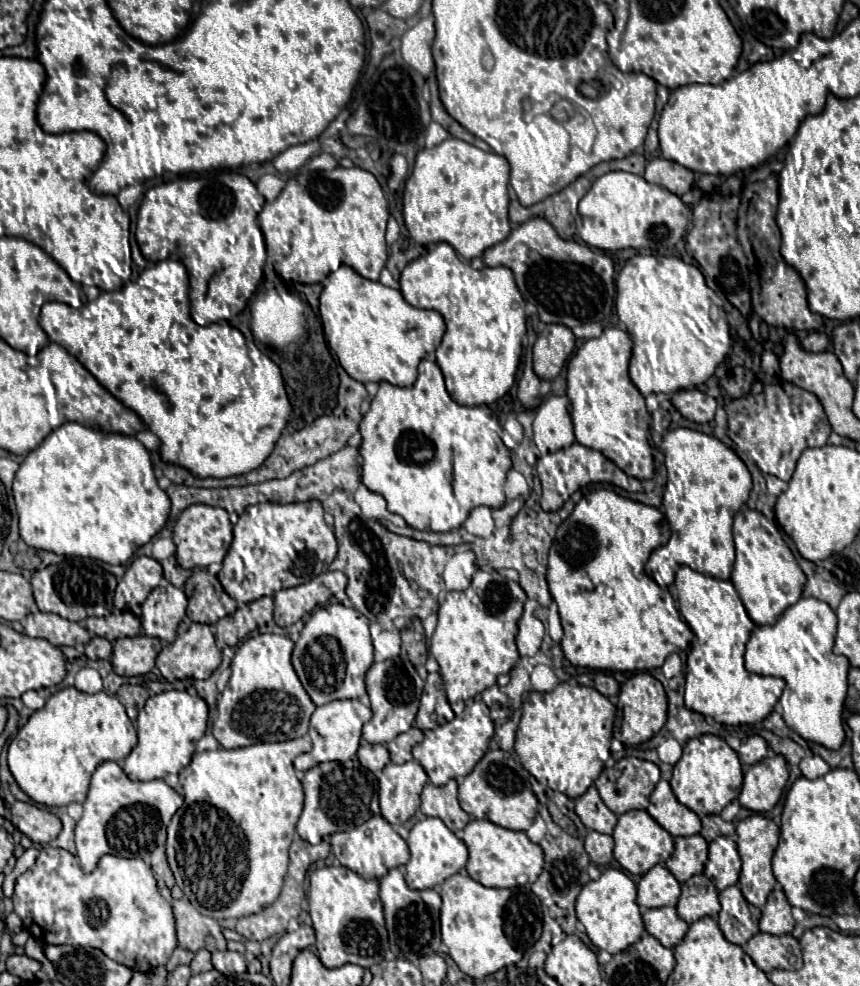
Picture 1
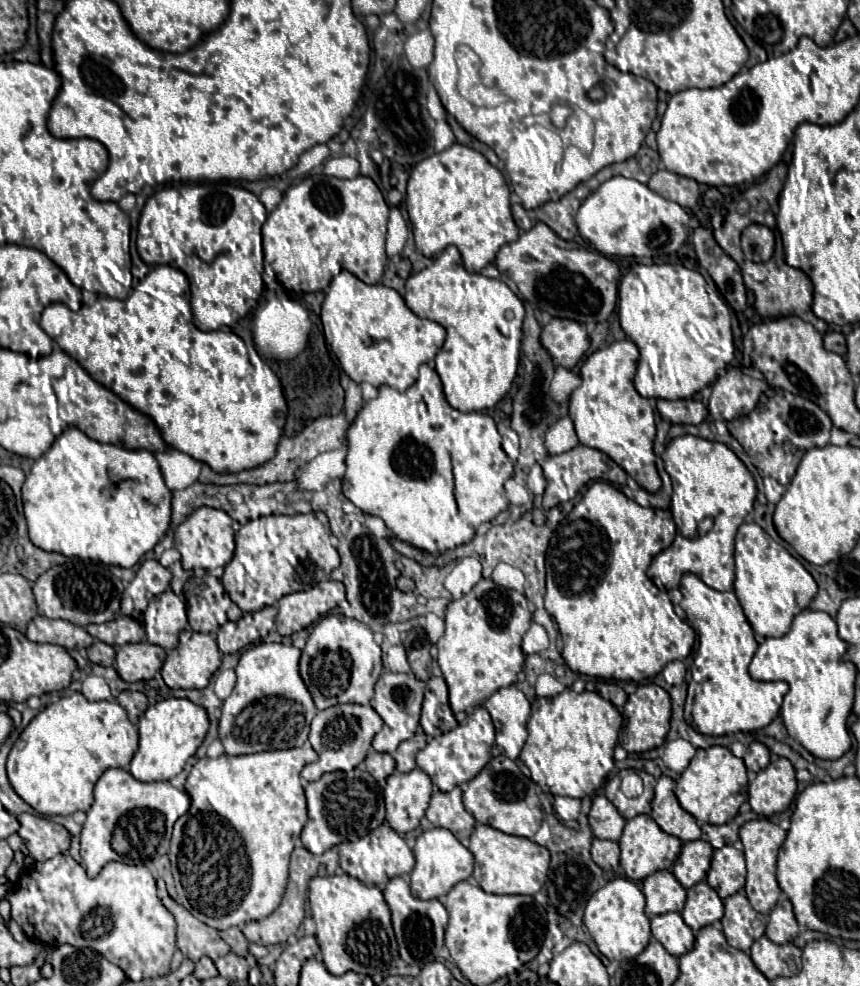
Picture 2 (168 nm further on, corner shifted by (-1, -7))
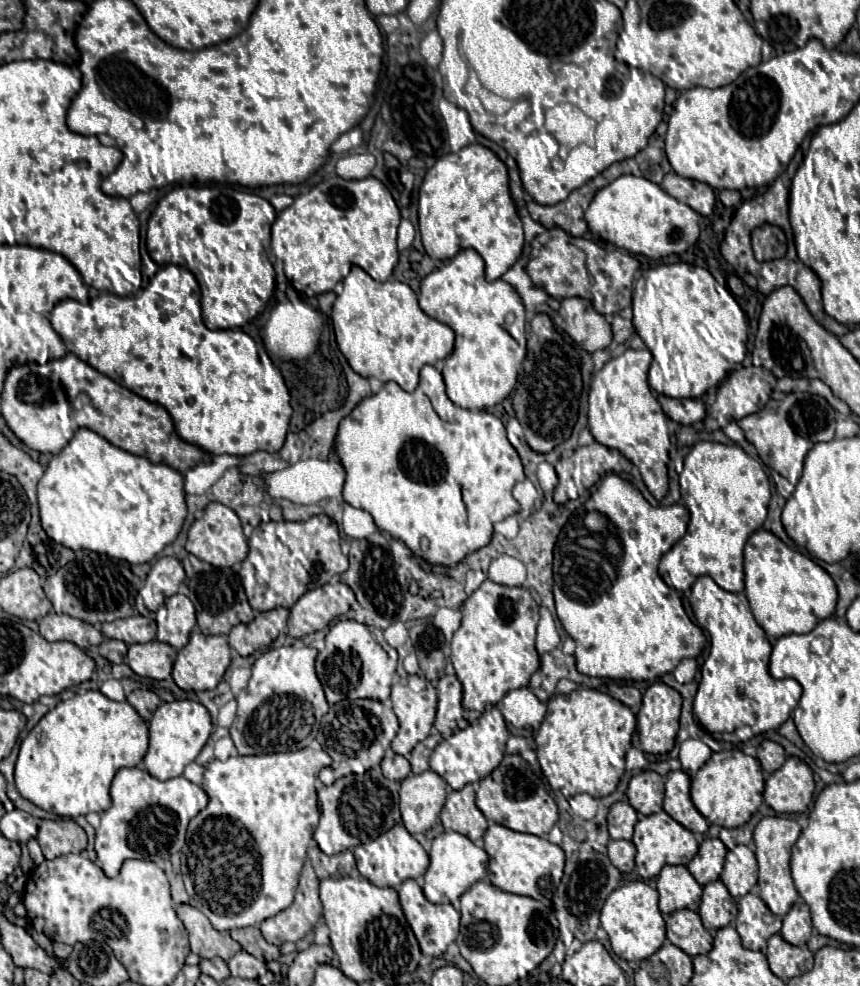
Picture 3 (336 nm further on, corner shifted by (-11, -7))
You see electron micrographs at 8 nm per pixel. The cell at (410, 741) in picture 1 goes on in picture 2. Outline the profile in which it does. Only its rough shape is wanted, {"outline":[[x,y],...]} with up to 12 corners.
{"outline":[[418,731],[401,742],[395,752],[399,772],[415,768],[415,756],[427,744]]}

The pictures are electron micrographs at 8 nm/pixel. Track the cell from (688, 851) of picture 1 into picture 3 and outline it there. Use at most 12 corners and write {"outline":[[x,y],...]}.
{"outline":[[705,838],[687,864],[701,886],[723,872],[727,848]]}

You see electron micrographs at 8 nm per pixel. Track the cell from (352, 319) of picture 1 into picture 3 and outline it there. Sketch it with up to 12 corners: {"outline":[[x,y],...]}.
{"outline":[[359,266],[333,304],[339,350],[363,378],[413,392],[453,352],[403,282]]}

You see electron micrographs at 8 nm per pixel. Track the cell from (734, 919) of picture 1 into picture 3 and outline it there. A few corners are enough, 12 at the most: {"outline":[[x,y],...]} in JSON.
{"outline":[[749,892],[737,902],[735,930],[749,950],[765,950],[781,918]]}

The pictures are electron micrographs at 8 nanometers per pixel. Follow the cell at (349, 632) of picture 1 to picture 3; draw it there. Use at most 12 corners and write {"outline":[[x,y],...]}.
{"outline":[[339,620],[315,668],[329,704],[385,702],[397,652]]}

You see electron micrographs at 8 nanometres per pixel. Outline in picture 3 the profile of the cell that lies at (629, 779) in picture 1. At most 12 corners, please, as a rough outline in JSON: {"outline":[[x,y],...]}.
{"outline":[[639,772],[627,786],[643,816],[663,810],[665,778]]}

